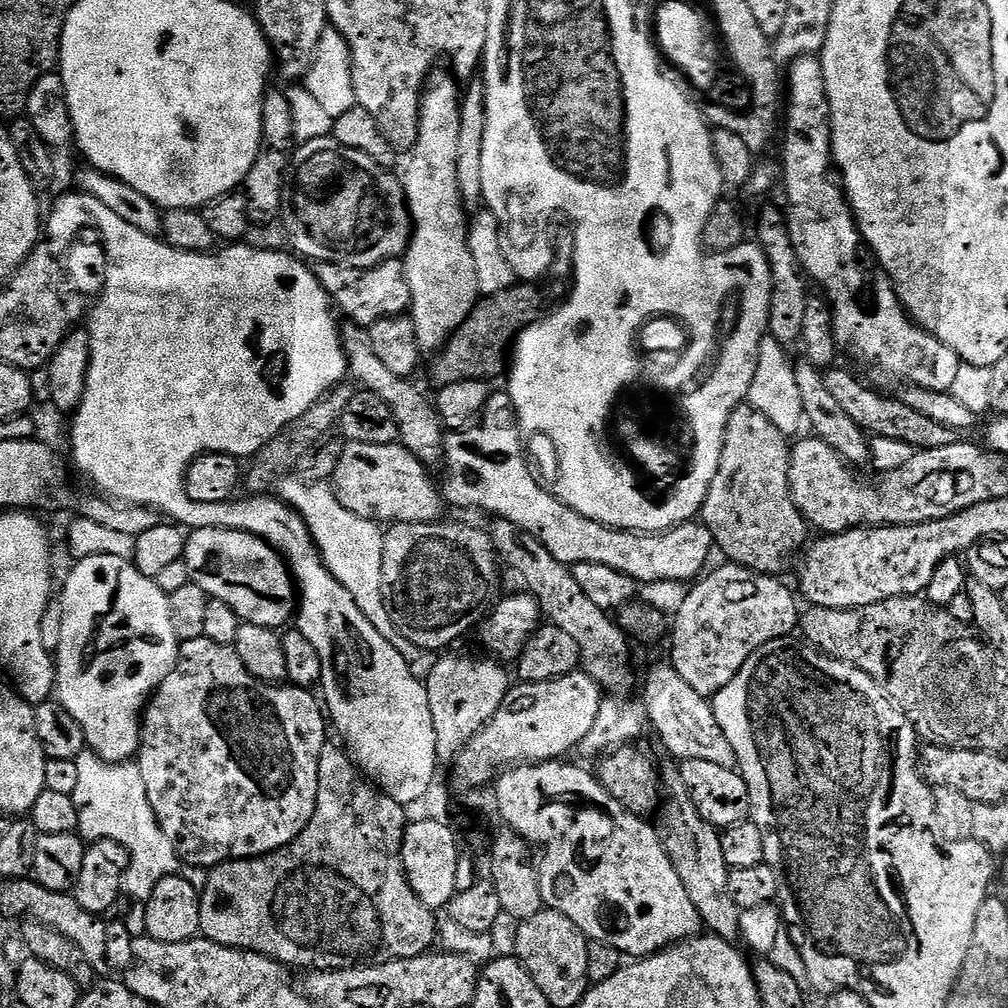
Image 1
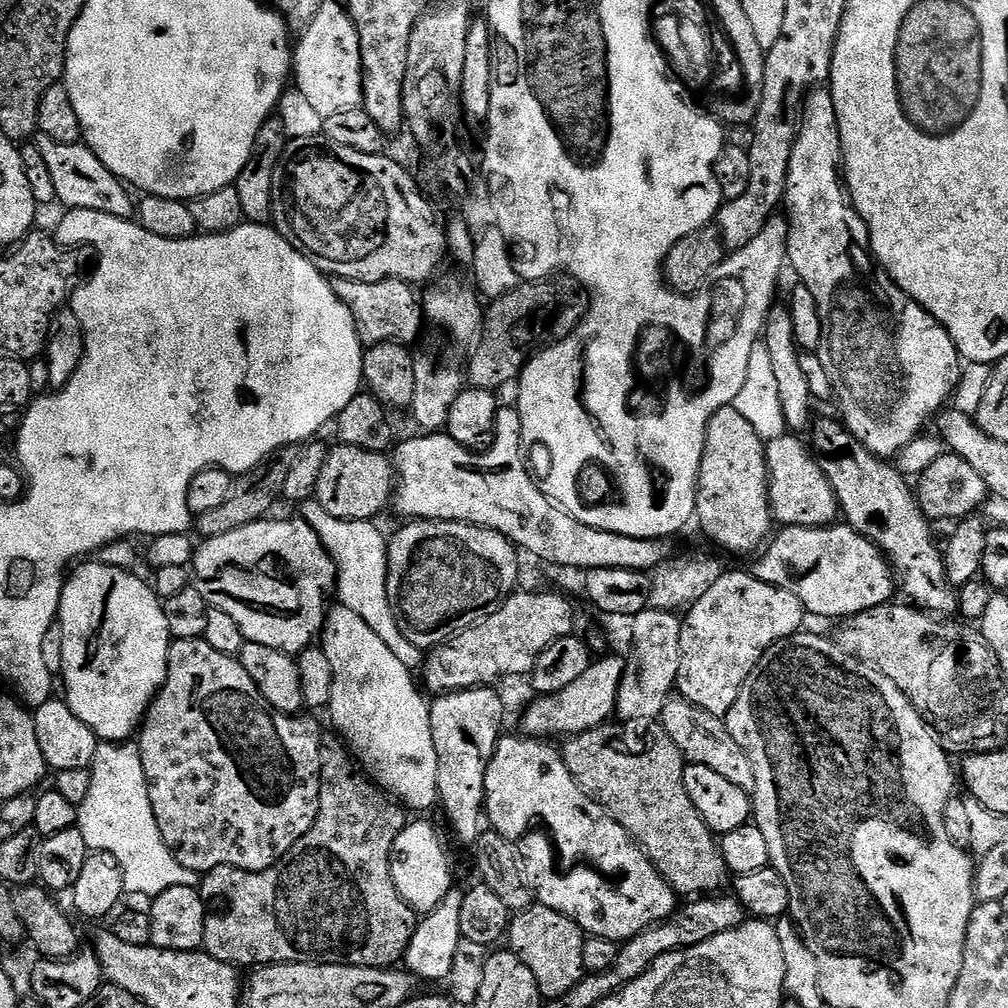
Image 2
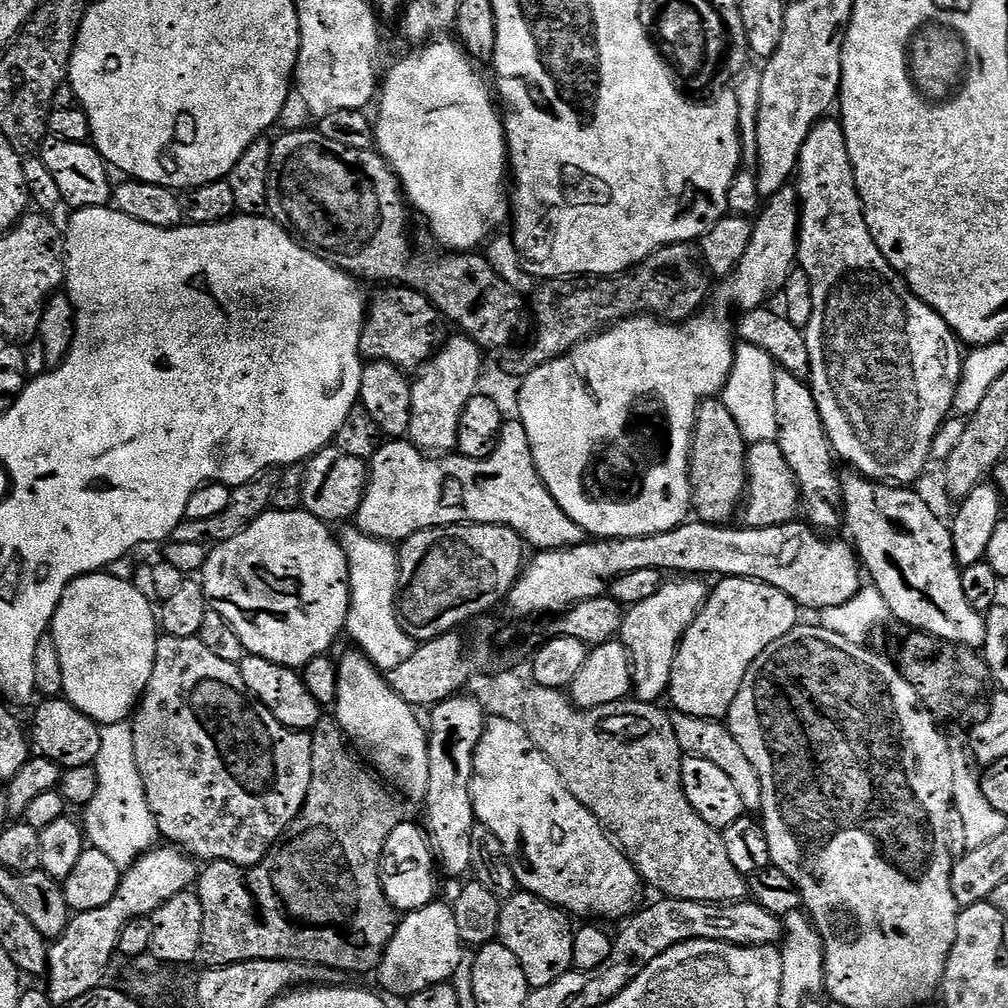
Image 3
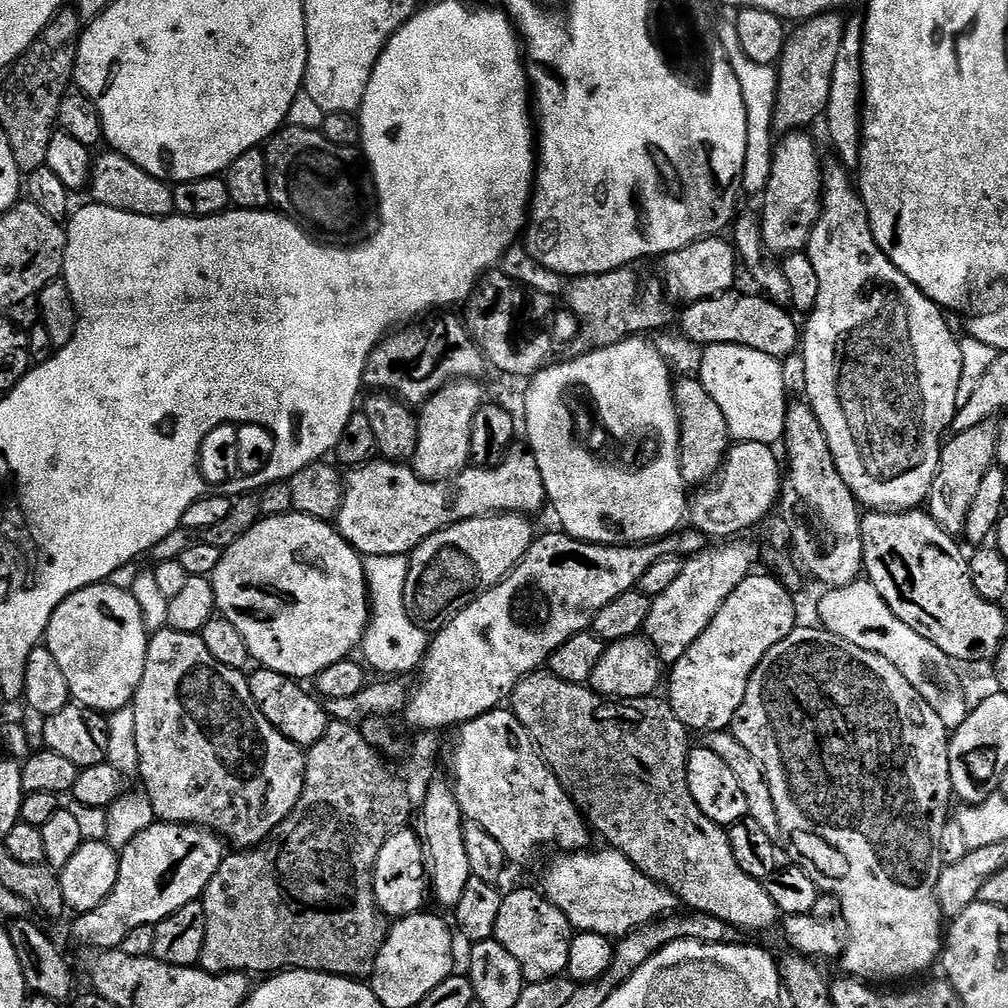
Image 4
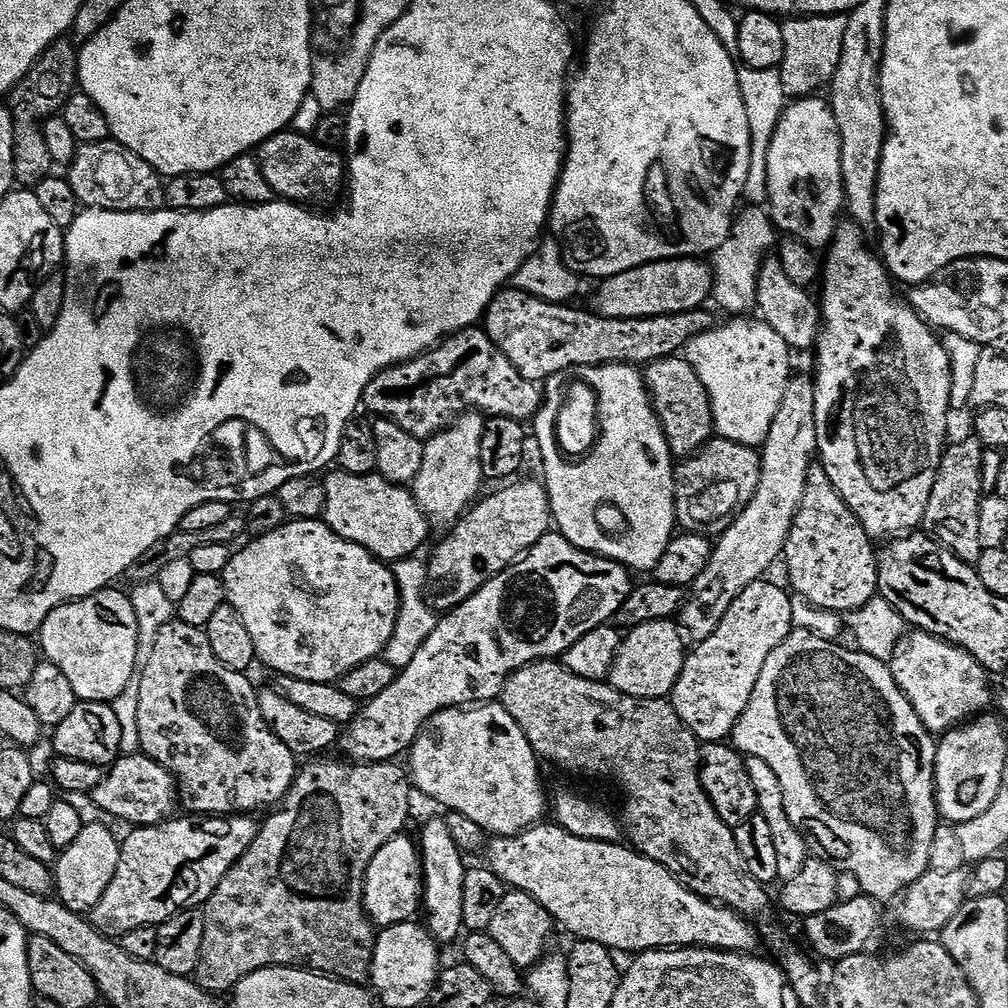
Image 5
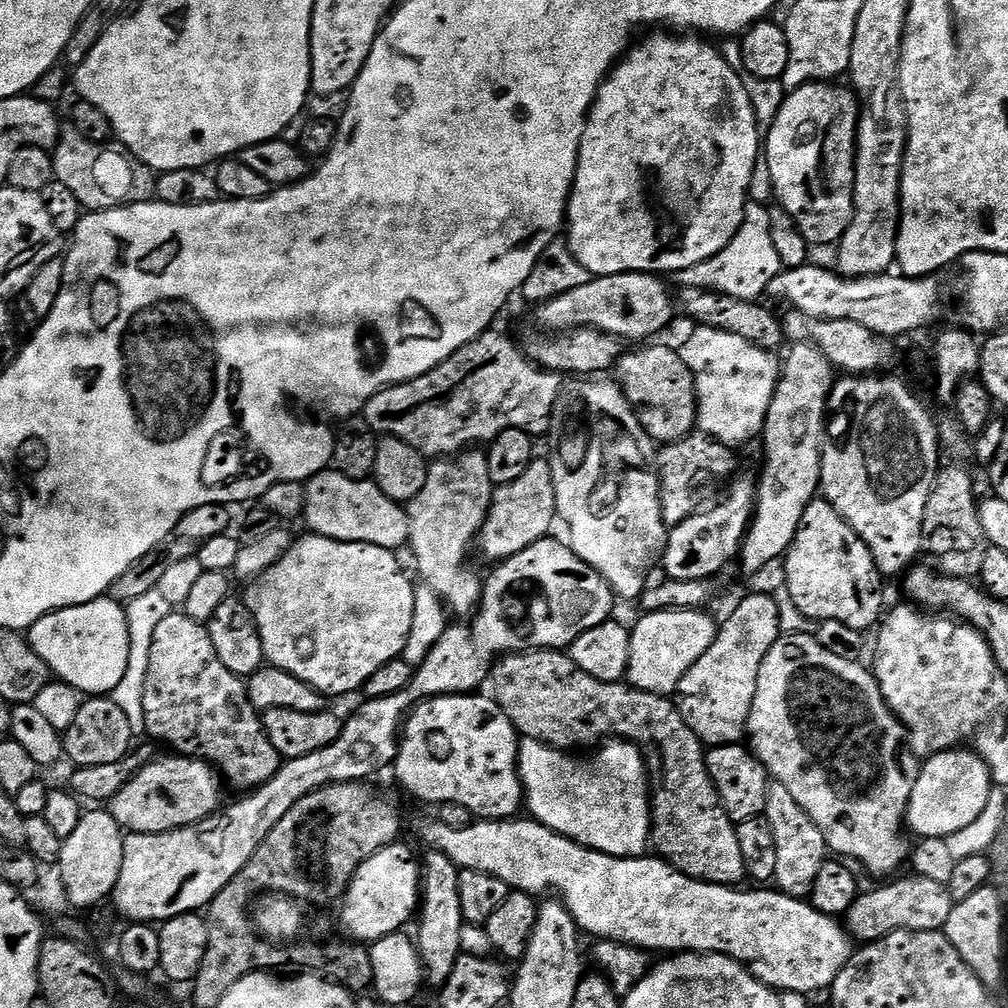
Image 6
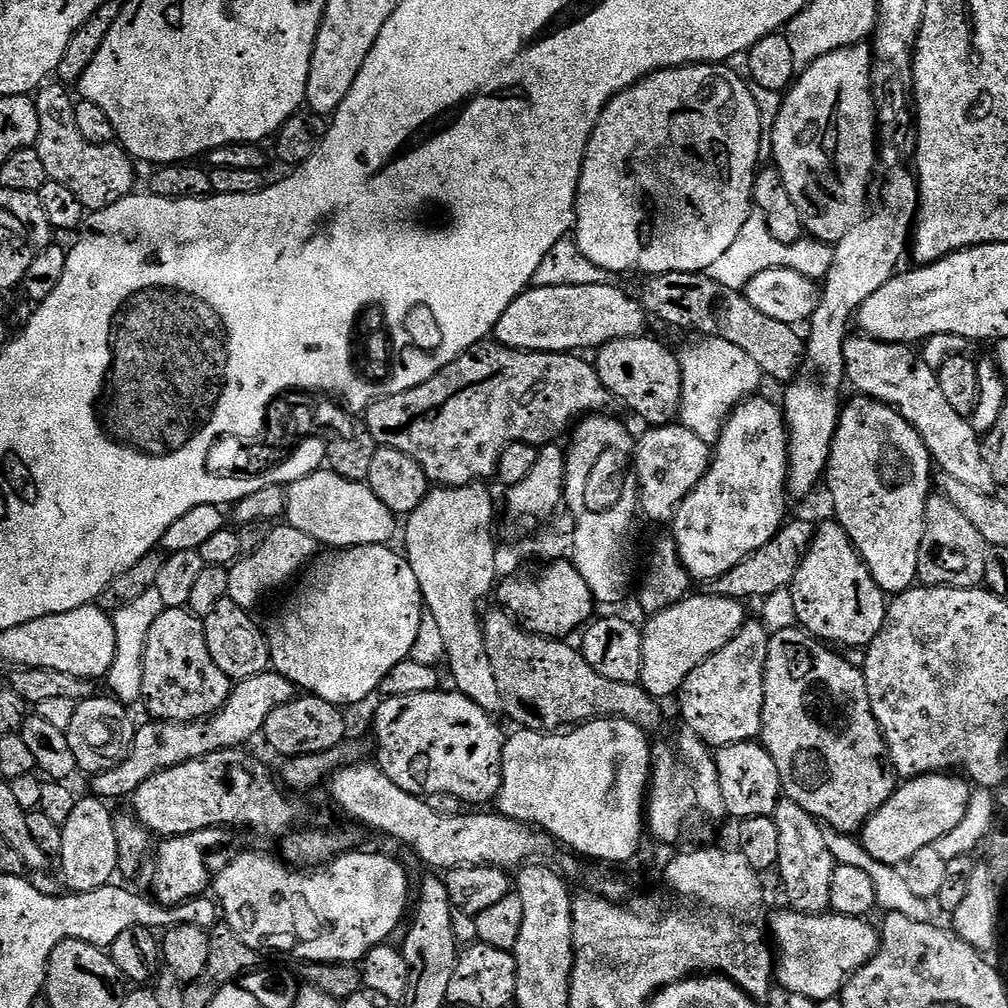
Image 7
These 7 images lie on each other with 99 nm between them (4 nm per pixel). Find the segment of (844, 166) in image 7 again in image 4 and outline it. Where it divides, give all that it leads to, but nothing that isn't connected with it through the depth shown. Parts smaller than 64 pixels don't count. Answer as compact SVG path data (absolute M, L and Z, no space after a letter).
M788 134L775 149L768 188L762 195L764 246L769 253L783 258L789 252L805 251L820 217L822 159L808 134Z

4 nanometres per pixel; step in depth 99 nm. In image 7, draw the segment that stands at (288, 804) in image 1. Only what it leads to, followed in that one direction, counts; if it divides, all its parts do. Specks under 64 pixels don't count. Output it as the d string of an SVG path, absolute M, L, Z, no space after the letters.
M165 608L162 614L158 614L158 622L154 622L154 626L150 626L150 634L146 638L146 646L144 647L144 665L142 666L142 690L140 691L140 700L142 704L148 707L148 716L154 720L173 720L179 724L189 724L195 720L205 720L207 716L213 716L219 708L228 700L229 694L232 692L234 682L226 674L222 674L222 670L218 670L214 658L210 658L210 650L206 646L206 634L204 633L204 621L199 616L195 616L193 612L187 608Z

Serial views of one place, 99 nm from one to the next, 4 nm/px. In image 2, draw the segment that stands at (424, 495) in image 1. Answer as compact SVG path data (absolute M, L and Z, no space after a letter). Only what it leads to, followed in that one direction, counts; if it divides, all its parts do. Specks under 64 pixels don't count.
M337 443L335 447L328 453L326 466L322 466L322 474L318 474L318 486L314 497L315 503L320 504L322 510L326 510L326 514L332 514L336 520L375 521L377 519L376 515L387 504L389 507L394 500L396 470L393 461L385 453L358 450L358 446L346 446L345 444Z

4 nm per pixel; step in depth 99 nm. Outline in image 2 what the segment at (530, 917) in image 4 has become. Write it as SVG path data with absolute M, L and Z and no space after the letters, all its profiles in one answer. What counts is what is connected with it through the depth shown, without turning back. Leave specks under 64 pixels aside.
M536 902L517 911L511 917L506 933L507 947L526 966L538 982L538 990L545 1001L557 1000L578 986L586 975L582 966L582 946L586 939L584 931L569 916L558 910L550 910L546 905Z

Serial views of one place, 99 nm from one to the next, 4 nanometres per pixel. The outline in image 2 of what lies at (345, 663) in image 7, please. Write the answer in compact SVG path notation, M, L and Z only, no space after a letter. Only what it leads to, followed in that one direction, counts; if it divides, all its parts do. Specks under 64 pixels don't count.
M265 518L253 524L230 530L230 534L209 536L204 545L195 549L190 565L194 586L206 598L209 609L217 608L222 614L230 614L238 622L245 641L250 644L270 646L293 658L313 647L312 640L324 630L324 618L329 607L328 595L336 590L336 564L324 548L320 535L304 519L272 520Z

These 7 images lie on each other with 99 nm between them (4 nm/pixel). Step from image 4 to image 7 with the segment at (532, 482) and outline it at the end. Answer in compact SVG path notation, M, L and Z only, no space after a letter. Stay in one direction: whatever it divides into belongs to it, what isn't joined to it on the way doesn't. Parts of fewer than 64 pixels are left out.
M321 470L302 478L298 482L287 485L288 497L286 498L286 510L284 516L286 523L294 526L294 530L302 530L309 541L317 545L328 544L329 549L339 550L342 548L357 548L363 544L388 544L391 536L398 532L398 520L392 511L374 494L374 490L368 488L367 483L359 480L347 480L331 470Z

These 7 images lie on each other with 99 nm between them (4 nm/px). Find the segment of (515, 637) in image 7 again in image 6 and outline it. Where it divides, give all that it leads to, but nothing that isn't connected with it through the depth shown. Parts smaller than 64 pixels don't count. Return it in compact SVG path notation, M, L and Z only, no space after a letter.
M547 648L501 656L492 665L486 684L492 687L492 701L504 711L506 718L510 718L521 737L565 750L588 750L605 738L619 738L641 746L652 744L656 751L656 761L650 764L650 844L655 855L673 864L680 872L685 872L695 880L704 880L707 884L736 886L741 883L740 879L745 879L736 824L726 814L708 773L705 745L694 734L694 730L686 726L682 714L669 697L643 692L627 682L604 684L598 678L590 678L590 674L578 670L567 651Z

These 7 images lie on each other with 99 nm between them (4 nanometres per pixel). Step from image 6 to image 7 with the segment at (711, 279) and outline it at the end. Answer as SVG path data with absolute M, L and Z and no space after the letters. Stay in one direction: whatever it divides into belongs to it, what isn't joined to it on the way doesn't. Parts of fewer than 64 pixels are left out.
M757 210L748 212L746 222L740 225L738 238L714 261L714 266L707 270L707 276L714 278L721 286L730 286L730 290L741 291L748 285L750 278L762 270L798 270L798 274L806 274L806 278L817 282L823 281L834 262L833 245L815 238L803 238L792 245L778 242L767 229L766 218Z

